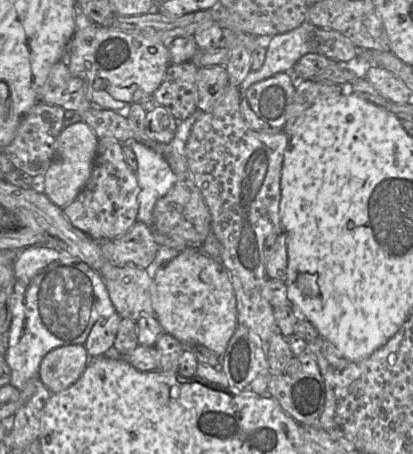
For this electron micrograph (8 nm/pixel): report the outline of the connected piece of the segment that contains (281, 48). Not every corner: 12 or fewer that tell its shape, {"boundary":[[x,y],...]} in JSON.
{"boundary":[[308,21],[272,36],[264,64],[250,71],[240,94],[254,83],[291,72],[310,52]]}

